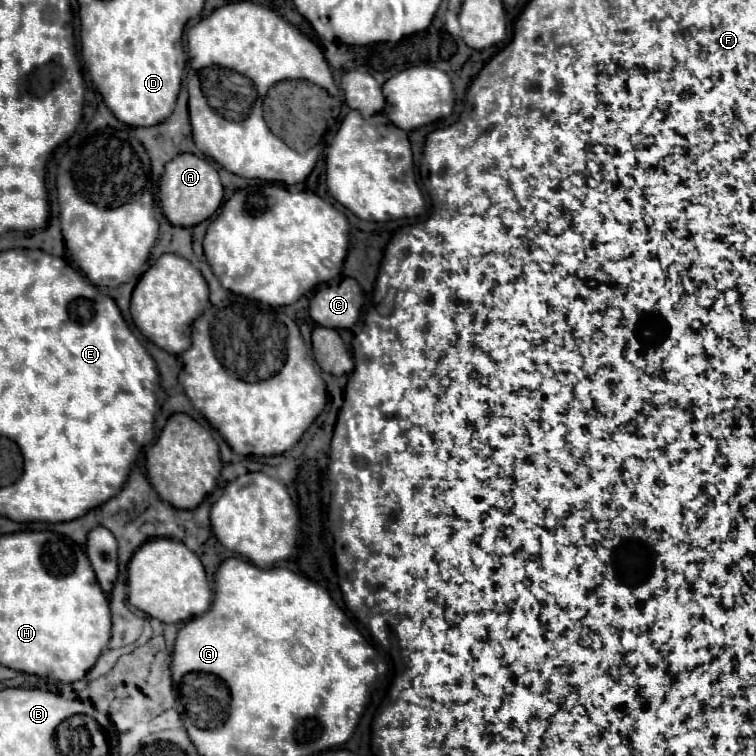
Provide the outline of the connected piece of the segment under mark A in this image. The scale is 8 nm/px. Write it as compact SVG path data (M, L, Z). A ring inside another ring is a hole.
M192 153L176 155L168 165L160 179L160 205L166 215L166 219L172 225L180 227L194 227L206 219L210 219L218 207L222 205L222 183L218 177L218 171L202 157L196 157Z

